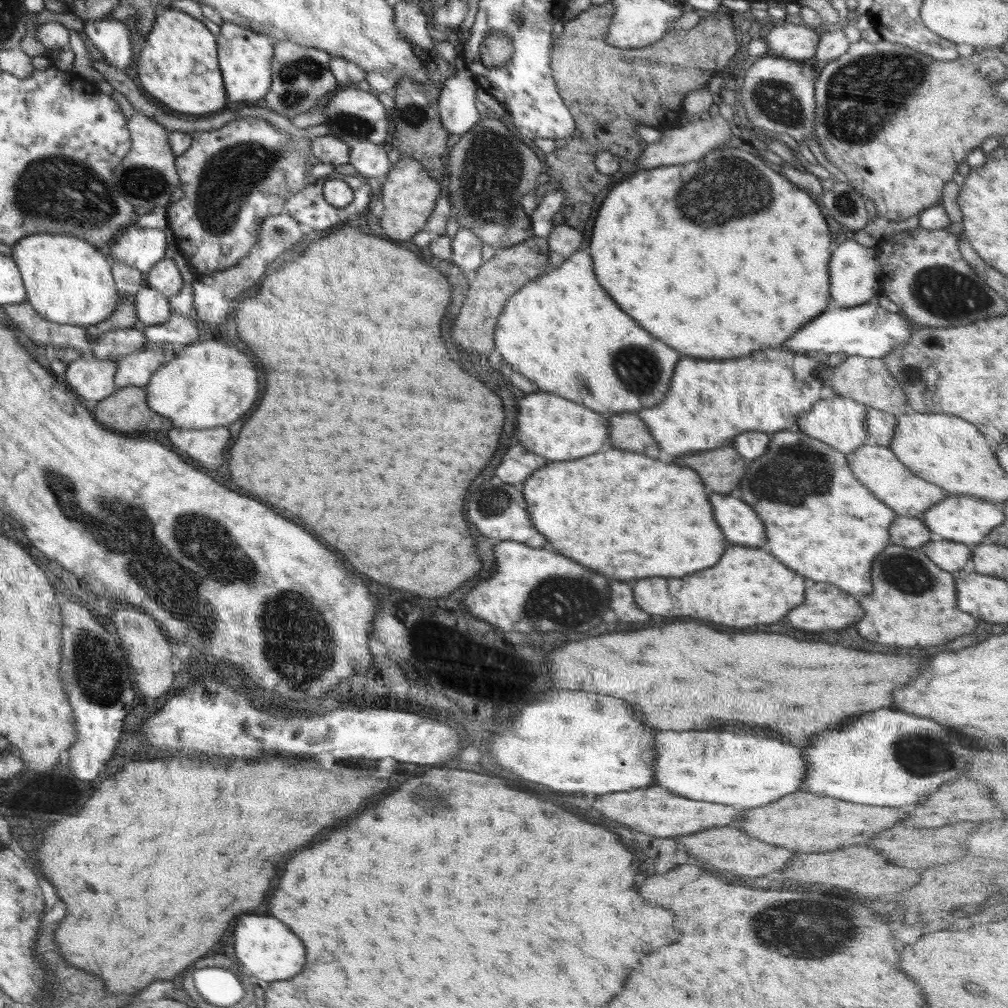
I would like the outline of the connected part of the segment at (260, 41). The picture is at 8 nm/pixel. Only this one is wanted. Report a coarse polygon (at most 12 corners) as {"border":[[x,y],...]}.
{"border":[[228,21],[217,36],[227,102],[271,86],[277,41]]}

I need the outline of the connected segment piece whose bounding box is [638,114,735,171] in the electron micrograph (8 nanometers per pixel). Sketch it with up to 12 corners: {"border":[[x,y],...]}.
{"border":[[720,114],[667,128],[638,168],[686,164],[735,138]]}

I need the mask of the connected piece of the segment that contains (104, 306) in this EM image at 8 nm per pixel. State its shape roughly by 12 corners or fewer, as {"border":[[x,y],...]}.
{"border":[[64,234],[12,256],[44,319],[87,328],[118,310],[104,249]]}

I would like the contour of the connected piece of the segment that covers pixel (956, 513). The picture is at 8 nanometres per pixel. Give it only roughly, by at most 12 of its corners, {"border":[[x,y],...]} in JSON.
{"border":[[949,495],[919,516],[935,538],[971,547],[1006,520],[1001,505]]}

